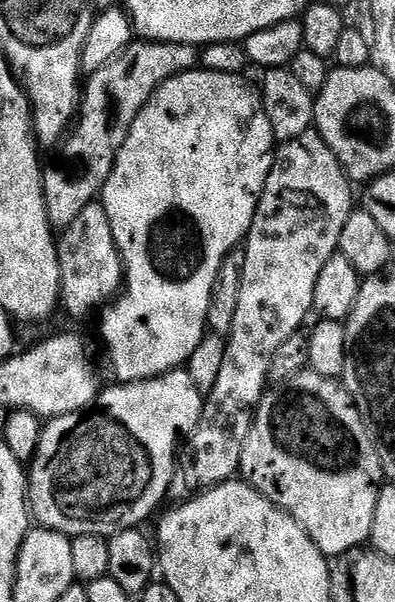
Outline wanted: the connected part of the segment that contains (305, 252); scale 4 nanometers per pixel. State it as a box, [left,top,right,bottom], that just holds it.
[169,128,356,504]

